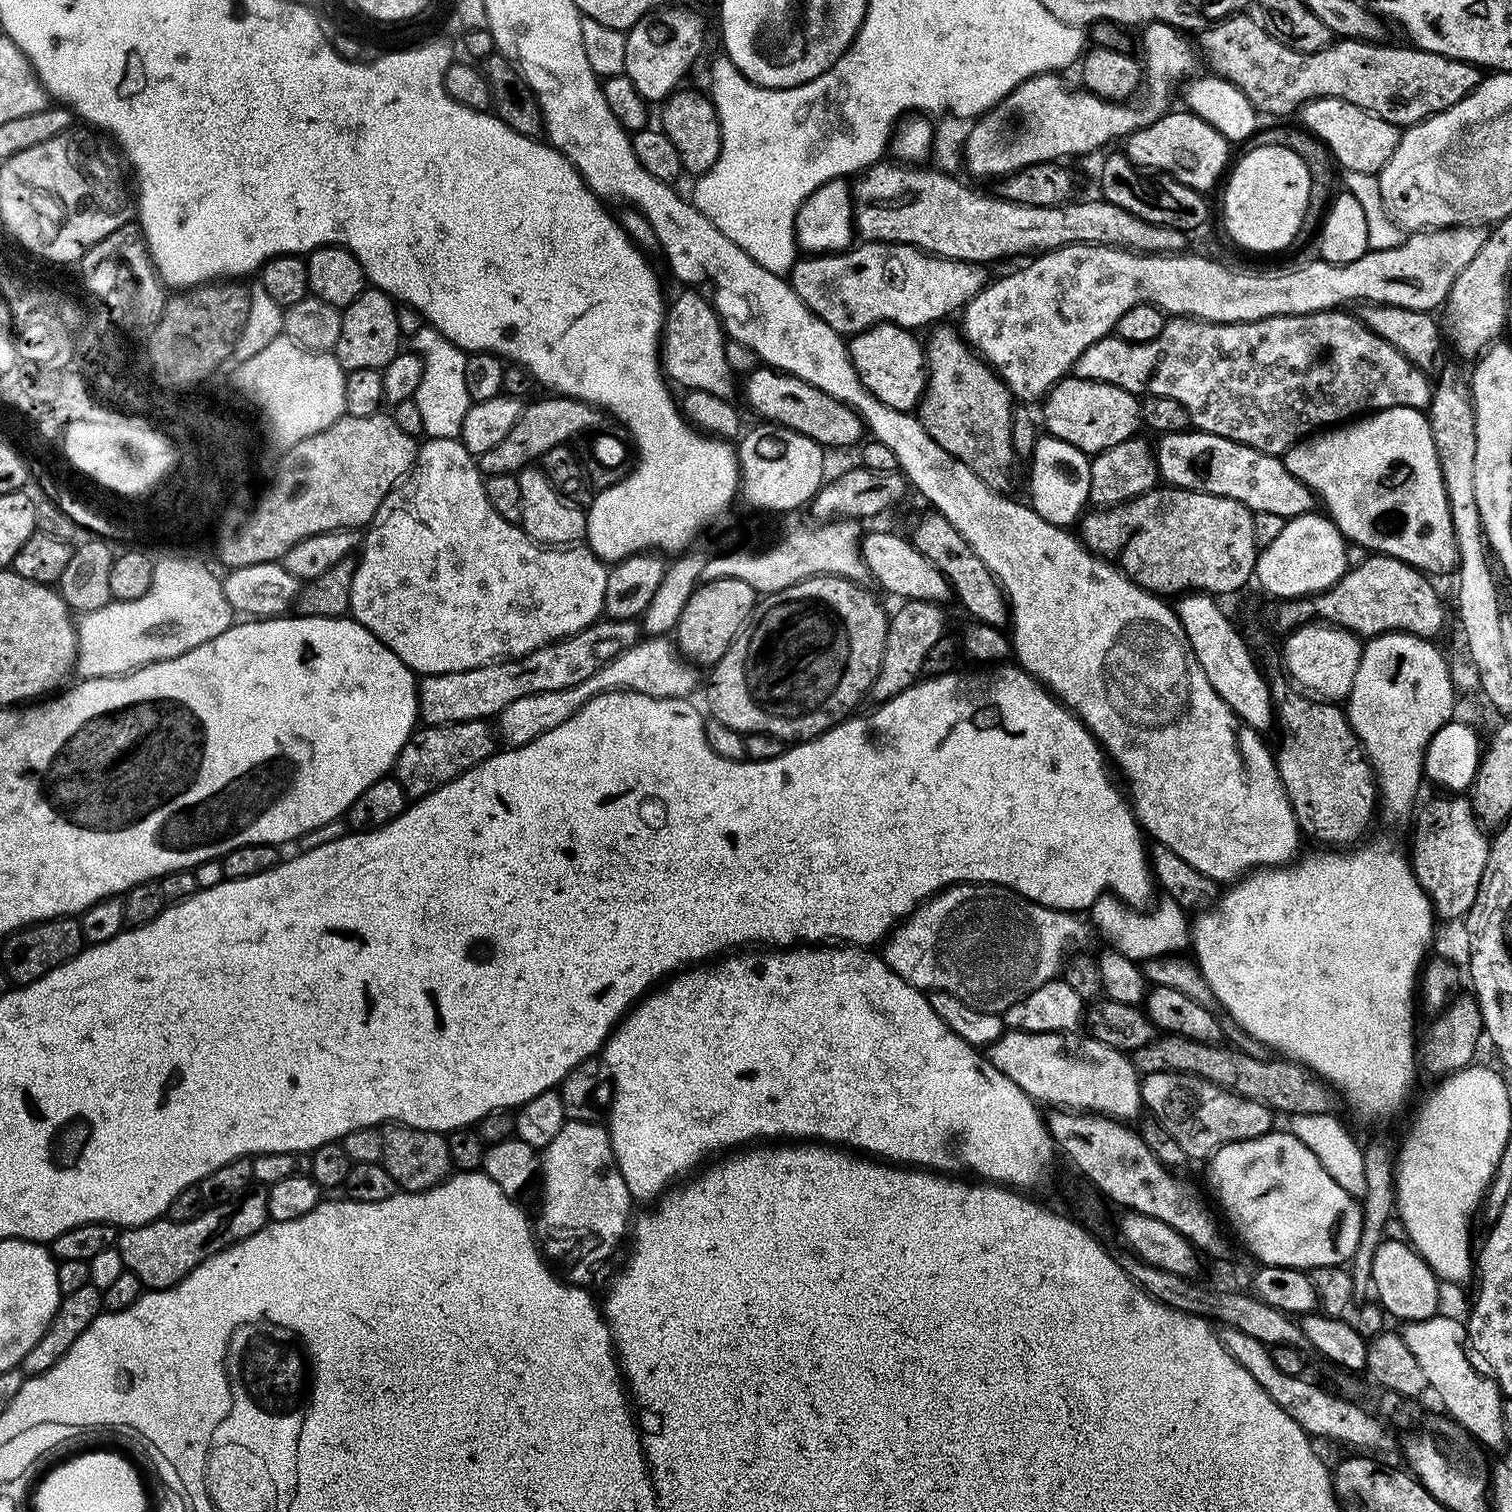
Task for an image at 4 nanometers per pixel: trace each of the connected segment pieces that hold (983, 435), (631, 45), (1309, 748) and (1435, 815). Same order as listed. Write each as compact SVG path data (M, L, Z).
M944 326L933 327L927 333L928 385L918 405L920 425L946 454L954 454L958 462L966 462L990 487L1004 490L1012 480L1012 460L1017 459L1012 444L1014 397L996 369L968 347L968 341L957 329L955 332L940 327Z
M657 8L654 12L647 12L635 26L628 29L623 75L634 82L634 90L638 90L649 105L659 105L681 87L680 79L691 70L692 63L699 58L703 48L704 20L694 9Z
M1285 684L1271 685L1272 695L1276 699L1274 712L1278 717L1278 728L1280 724L1280 732L1284 735L1280 740L1280 749L1275 749L1274 759L1280 781L1294 810L1296 824L1307 839L1309 836L1320 843L1317 845L1355 845L1369 835L1367 832L1372 824L1372 815L1378 812L1376 774L1364 755L1355 730L1350 726L1347 711L1339 703L1313 698L1299 691L1288 692L1289 685Z
M1444 794L1441 800L1432 800L1422 808L1414 816L1416 829L1412 832L1410 851L1412 871L1420 880L1424 893L1432 899L1433 913L1441 921L1459 921L1467 917L1478 894L1486 870L1490 840L1487 835L1484 837L1485 829L1472 810L1471 799L1463 795Z

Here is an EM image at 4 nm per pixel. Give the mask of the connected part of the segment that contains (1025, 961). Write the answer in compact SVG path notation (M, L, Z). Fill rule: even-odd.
M953 884L951 888L945 888L944 891L937 892L931 900L925 900L919 908L914 909L907 918L901 920L892 929L890 935L883 941L882 959L888 963L890 970L894 970L894 974L898 974L898 978L902 978L910 986L921 989L925 993L945 992L960 999L974 1011L1002 1014L1006 1010L1010 1010L1010 1006L1014 1006L1019 1000L1025 1000L1034 990L1038 990L1042 985L1057 979L1061 975L1066 957L1073 951L1072 944L1084 944L1088 940L1089 925L1087 923L1084 925L1080 919L1079 915L1060 912L1057 908L1047 908L1038 902L1028 900L1012 891L1011 888L1005 888L1002 884Z

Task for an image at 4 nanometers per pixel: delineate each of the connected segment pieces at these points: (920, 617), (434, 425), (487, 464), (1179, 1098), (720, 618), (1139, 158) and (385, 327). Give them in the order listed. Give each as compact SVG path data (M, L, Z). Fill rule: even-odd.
M905 600L901 608L891 613L886 634L886 650L882 652L882 666L878 678L874 678L871 699L883 702L902 694L921 679L926 662L926 654L934 642L945 639L944 612L939 603L931 600Z
M426 326L411 336L410 344L411 351L419 355L424 364L414 397L418 411L422 414L423 435L433 440L459 437L460 427L464 425L470 407L466 394L466 358L469 353L454 346L431 326Z
M544 394L541 400L533 404L525 403L520 410L518 422L510 426L510 432L498 446L486 450L478 458L480 471L485 477L494 474L510 474L516 476L523 468L535 465L548 450L567 445L575 436L583 432L595 433L600 424L601 409L595 404L587 404L584 400L576 400L573 396Z
M1160 1072L1145 1075L1140 1081L1143 1107L1160 1123L1163 1134L1169 1136L1188 1156L1207 1161L1222 1146L1265 1136L1273 1131L1273 1109L1238 1096L1214 1081L1185 1072Z
M726 577L705 584L697 583L696 588L690 594L689 601L682 609L681 617L678 618L674 629L674 643L680 649L680 655L696 666L717 664L722 658L722 654L726 654L726 650L736 640L736 636L744 629L744 625L753 619L757 608L758 595L756 591L741 578Z
M1169 110L1159 116L1153 124L1131 132L1122 144L1122 151L1133 165L1140 170L1151 170L1156 174L1173 176L1178 182L1197 190L1209 190L1220 175L1225 175L1230 143L1209 122L1194 113ZM1224 167L1225 172L1224 172ZM1224 172L1224 173L1223 173Z
M365 287L362 294L358 294L358 298L354 298L354 302L350 302L350 306L343 309L342 312L342 330L338 333L338 342L334 349L334 355L340 367L348 372L356 370L374 370L379 368L383 370L391 360L399 355L402 351L402 337L398 330L398 314L396 309L397 301L391 296L387 296L381 288Z

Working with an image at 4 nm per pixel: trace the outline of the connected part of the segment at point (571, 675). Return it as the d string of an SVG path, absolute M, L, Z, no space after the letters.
M601 618L573 636L553 640L551 644L545 644L543 648L520 656L517 660L501 660L474 670L423 677L418 684L419 719L431 726L499 717L500 711L510 706L510 702L526 698L526 694L557 692L578 686L578 682L586 682L590 674L598 674L602 666L640 643L641 639L641 625L636 620Z

